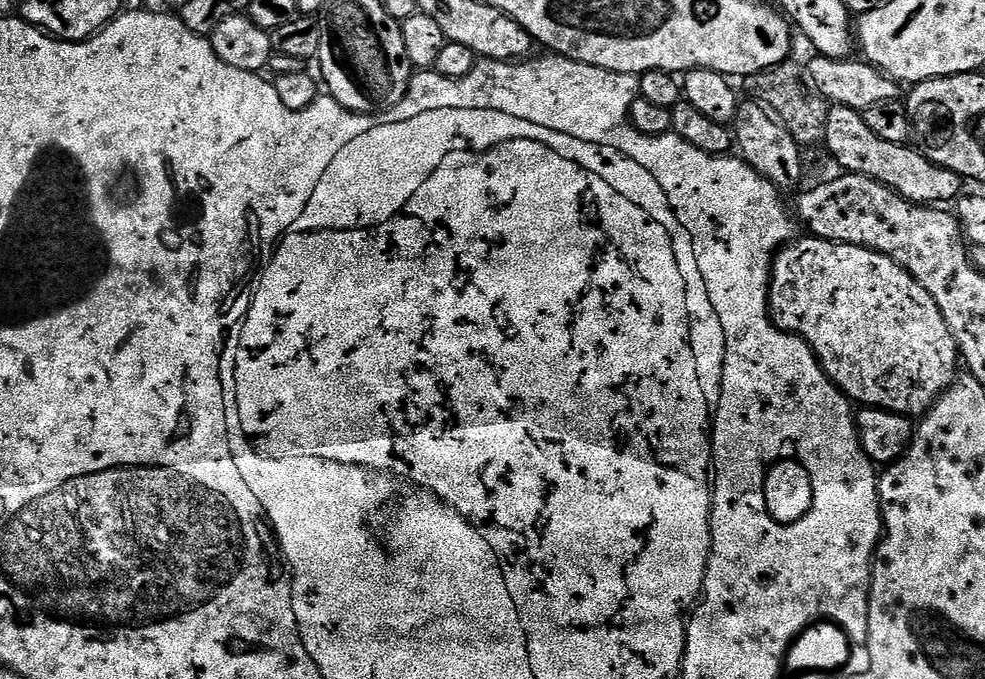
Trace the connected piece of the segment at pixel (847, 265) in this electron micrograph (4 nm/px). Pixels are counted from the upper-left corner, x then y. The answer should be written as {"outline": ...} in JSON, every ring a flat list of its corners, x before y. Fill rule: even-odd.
{"outline":[[796,238,785,244,777,251,772,262,772,282,768,286,768,310,773,324,784,332,792,333,793,336,801,336,812,347,829,380,857,405,885,408,887,412,897,412,909,418,923,417,957,379,956,363,959,365,962,360,950,326,946,326,946,318,942,318,942,310,938,310,938,302,934,302,934,298,930,298,930,294,926,294,922,285,902,266,898,266,898,262,883,256,881,252,864,248,861,244,835,244,833,240,815,238,800,239]]}

